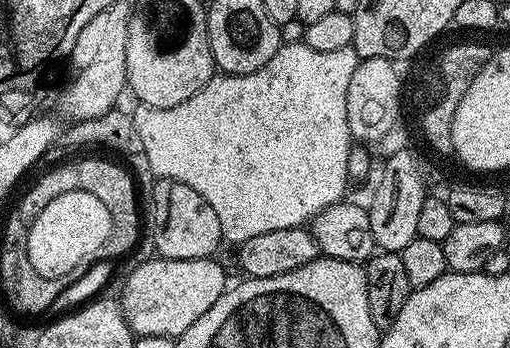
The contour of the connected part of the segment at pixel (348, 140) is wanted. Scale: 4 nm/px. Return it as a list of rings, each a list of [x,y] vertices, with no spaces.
[[[303,41],[299,43],[286,43],[281,45],[274,57],[262,65],[254,73],[245,75],[230,75],[227,73],[213,74],[206,85],[194,97],[182,101],[182,105],[174,105],[170,109],[157,107],[137,106],[137,111],[131,112],[131,117],[138,127],[139,136],[142,137],[142,159],[148,162],[156,179],[173,179],[182,185],[190,185],[202,198],[210,204],[210,209],[218,213],[220,233],[225,240],[233,245],[250,241],[250,237],[259,237],[261,233],[270,233],[274,229],[290,229],[291,227],[305,226],[316,218],[322,209],[341,202],[345,198],[344,190],[348,187],[350,176],[348,173],[348,155],[352,152],[354,140],[352,130],[348,127],[348,114],[346,113],[346,93],[350,89],[350,77],[354,77],[354,69],[360,64],[360,56],[354,48],[333,49],[331,53],[322,53],[318,49],[310,49]]]

